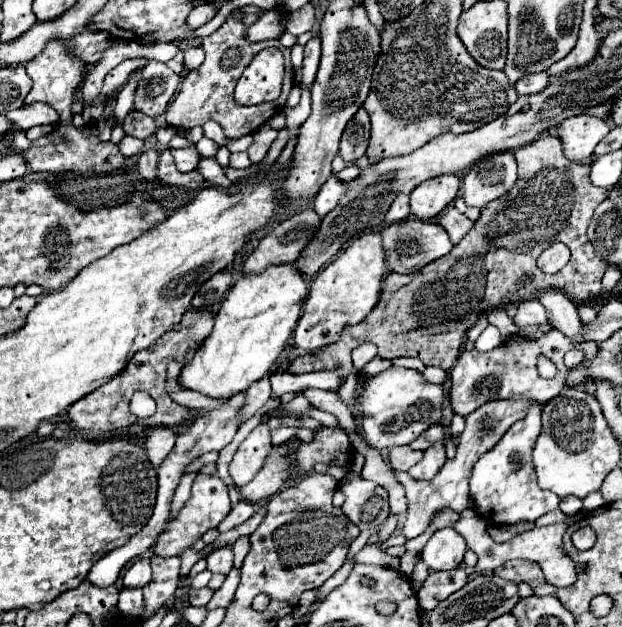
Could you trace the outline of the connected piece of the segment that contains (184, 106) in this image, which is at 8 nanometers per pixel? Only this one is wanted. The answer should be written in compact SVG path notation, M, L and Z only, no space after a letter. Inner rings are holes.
M229 16L225 20L225 24L217 32L213 32L211 36L203 38L201 48L207 52L207 58L197 70L191 70L183 78L181 90L177 92L177 96L173 98L173 102L169 104L169 108L165 112L165 120L167 120L169 126L173 126L177 130L189 130L193 126L203 126L207 120L215 120L223 128L227 140L237 140L241 136L253 134L269 118L273 118L277 112L281 112L281 108L285 106L285 100L287 100L287 96L289 96L289 92L293 88L293 64L291 64L291 58L289 58L291 50L283 48L279 44L279 40L265 40L265 42L251 44L251 42L247 42L243 38L243 32L245 32L245 24L237 16ZM267 46L275 46L275 48L279 48L285 54L283 94L275 102L263 102L259 106L239 106L235 102L235 98L233 98L235 84L237 84L239 76L243 74L243 70L253 60L253 56L259 54Z

